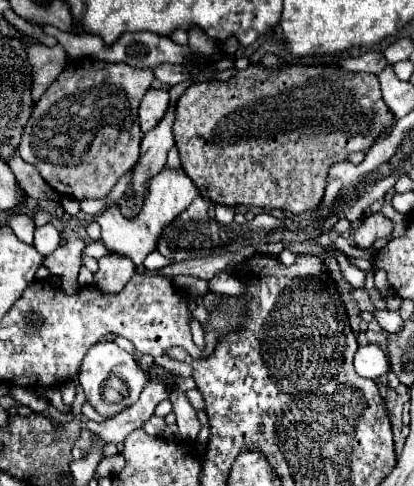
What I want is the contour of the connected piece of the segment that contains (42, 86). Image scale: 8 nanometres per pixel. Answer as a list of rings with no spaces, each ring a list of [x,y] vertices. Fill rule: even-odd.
[[[38,43],[28,45],[28,59],[30,59],[32,71],[34,71],[32,97],[34,97],[34,101],[38,101],[38,97],[46,91],[46,87],[68,65],[68,59],[66,59],[64,49],[50,49],[50,47],[38,45]]]

